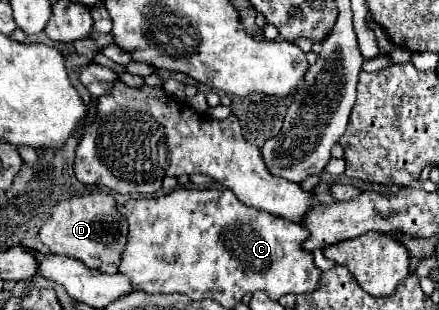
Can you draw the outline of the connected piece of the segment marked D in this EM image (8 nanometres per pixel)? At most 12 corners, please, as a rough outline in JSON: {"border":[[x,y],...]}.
{"border":[[110,192],[62,200],[40,228],[52,254],[120,262],[128,224]]}

